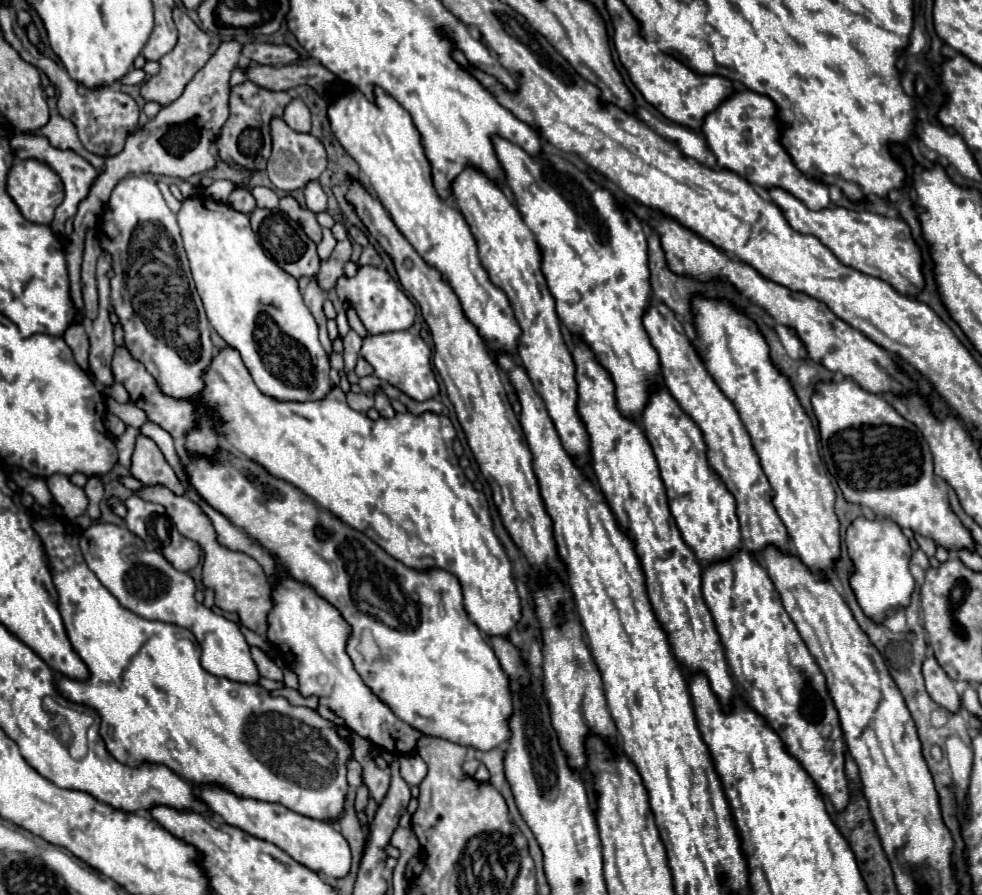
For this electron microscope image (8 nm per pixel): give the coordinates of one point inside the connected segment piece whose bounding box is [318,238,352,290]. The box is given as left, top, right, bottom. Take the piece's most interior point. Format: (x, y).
(331, 269)

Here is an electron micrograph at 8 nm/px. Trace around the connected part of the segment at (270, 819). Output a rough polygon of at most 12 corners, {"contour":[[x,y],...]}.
{"contour":[[204,786],[210,812],[268,840],[302,866],[344,878],[342,832],[270,804]]}

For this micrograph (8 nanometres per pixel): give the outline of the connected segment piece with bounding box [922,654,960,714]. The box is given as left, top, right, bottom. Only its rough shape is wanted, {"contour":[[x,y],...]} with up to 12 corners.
{"contour":[[936,658],[924,660],[926,690],[934,702],[956,714],[960,696]]}

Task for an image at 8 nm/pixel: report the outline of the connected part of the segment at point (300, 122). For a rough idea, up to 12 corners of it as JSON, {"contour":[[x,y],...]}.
{"contour":[[298,96],[282,118],[298,132],[310,132],[310,112]]}

